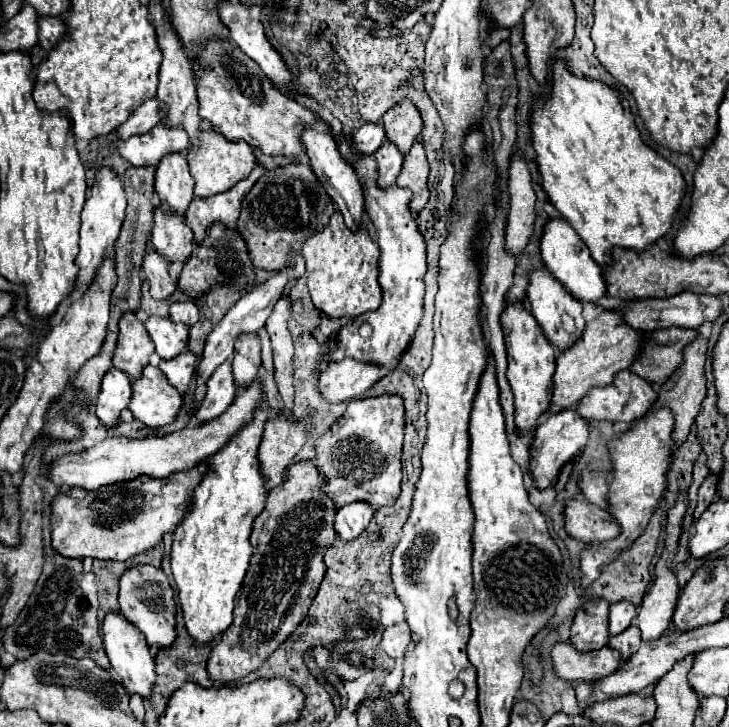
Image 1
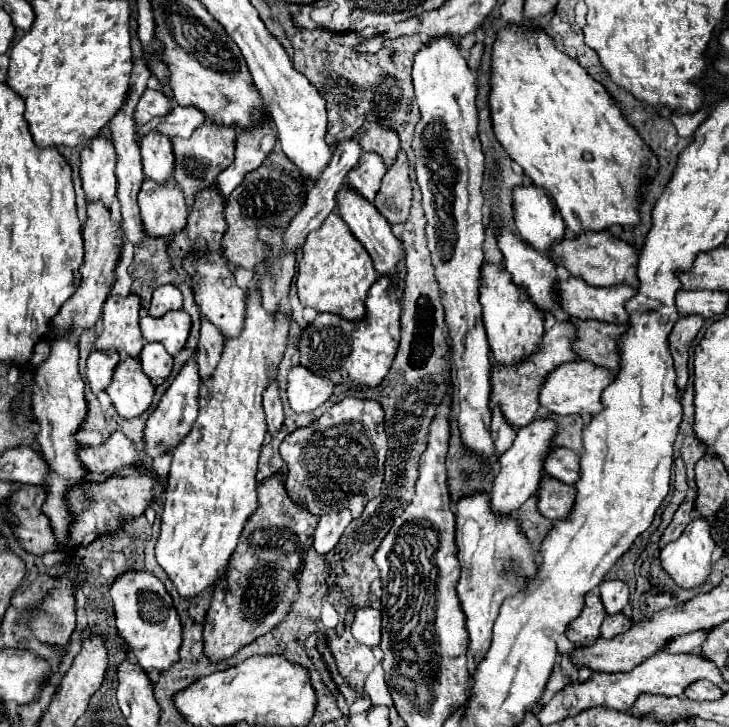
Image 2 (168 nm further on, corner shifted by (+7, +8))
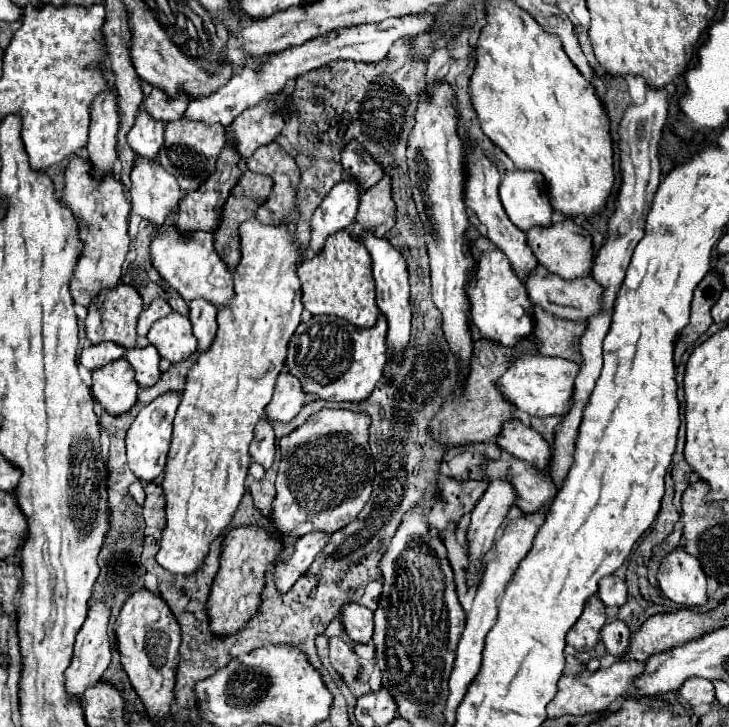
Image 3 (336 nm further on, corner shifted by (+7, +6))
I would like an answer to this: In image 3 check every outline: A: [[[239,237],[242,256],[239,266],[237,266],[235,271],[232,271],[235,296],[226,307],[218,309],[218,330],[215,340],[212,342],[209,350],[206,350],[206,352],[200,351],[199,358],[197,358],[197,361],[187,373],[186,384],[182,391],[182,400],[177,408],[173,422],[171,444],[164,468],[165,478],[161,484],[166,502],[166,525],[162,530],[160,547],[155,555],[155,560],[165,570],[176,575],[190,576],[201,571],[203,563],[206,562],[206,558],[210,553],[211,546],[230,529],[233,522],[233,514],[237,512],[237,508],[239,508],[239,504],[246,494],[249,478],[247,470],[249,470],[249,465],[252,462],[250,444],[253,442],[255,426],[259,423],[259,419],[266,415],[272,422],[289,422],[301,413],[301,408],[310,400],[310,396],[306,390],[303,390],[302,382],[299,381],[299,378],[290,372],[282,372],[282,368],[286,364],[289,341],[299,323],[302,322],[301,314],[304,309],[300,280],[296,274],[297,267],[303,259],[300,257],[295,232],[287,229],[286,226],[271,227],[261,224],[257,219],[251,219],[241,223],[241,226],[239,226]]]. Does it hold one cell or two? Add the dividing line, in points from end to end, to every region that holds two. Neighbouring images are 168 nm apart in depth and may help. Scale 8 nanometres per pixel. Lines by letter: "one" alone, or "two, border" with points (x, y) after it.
A: two, border (281, 371), (276, 378), (272, 398), (264, 409), (265, 414)

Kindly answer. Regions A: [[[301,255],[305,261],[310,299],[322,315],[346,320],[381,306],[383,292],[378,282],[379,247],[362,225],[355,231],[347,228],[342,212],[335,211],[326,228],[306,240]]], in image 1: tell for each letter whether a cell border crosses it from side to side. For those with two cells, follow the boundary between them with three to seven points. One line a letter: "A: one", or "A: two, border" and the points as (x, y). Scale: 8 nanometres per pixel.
A: one

